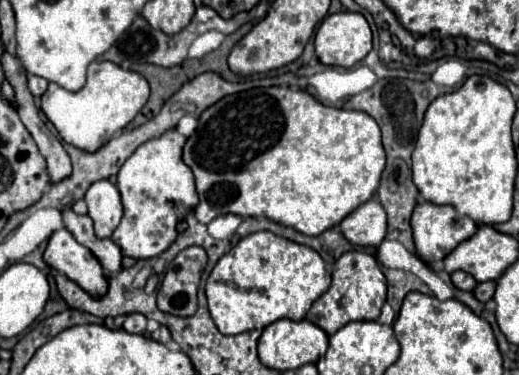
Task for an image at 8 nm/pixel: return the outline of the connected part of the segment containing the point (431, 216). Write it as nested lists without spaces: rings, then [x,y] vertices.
[[[423,201],[423,203],[415,205],[413,217],[411,217],[411,227],[413,227],[413,239],[415,239],[417,255],[427,265],[433,265],[433,263],[441,261],[463,239],[471,237],[477,231],[477,223],[471,221],[467,215],[455,211],[451,205],[435,205],[435,203],[429,203],[429,201]]]

